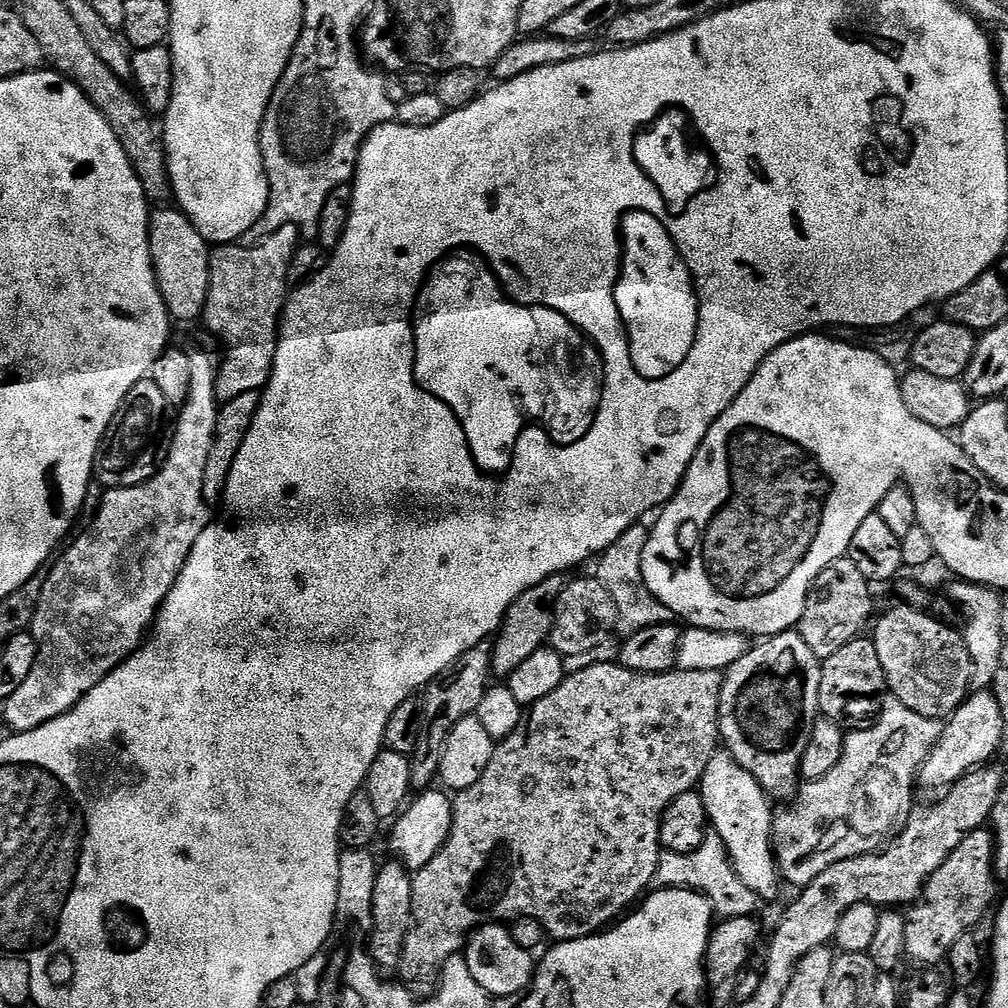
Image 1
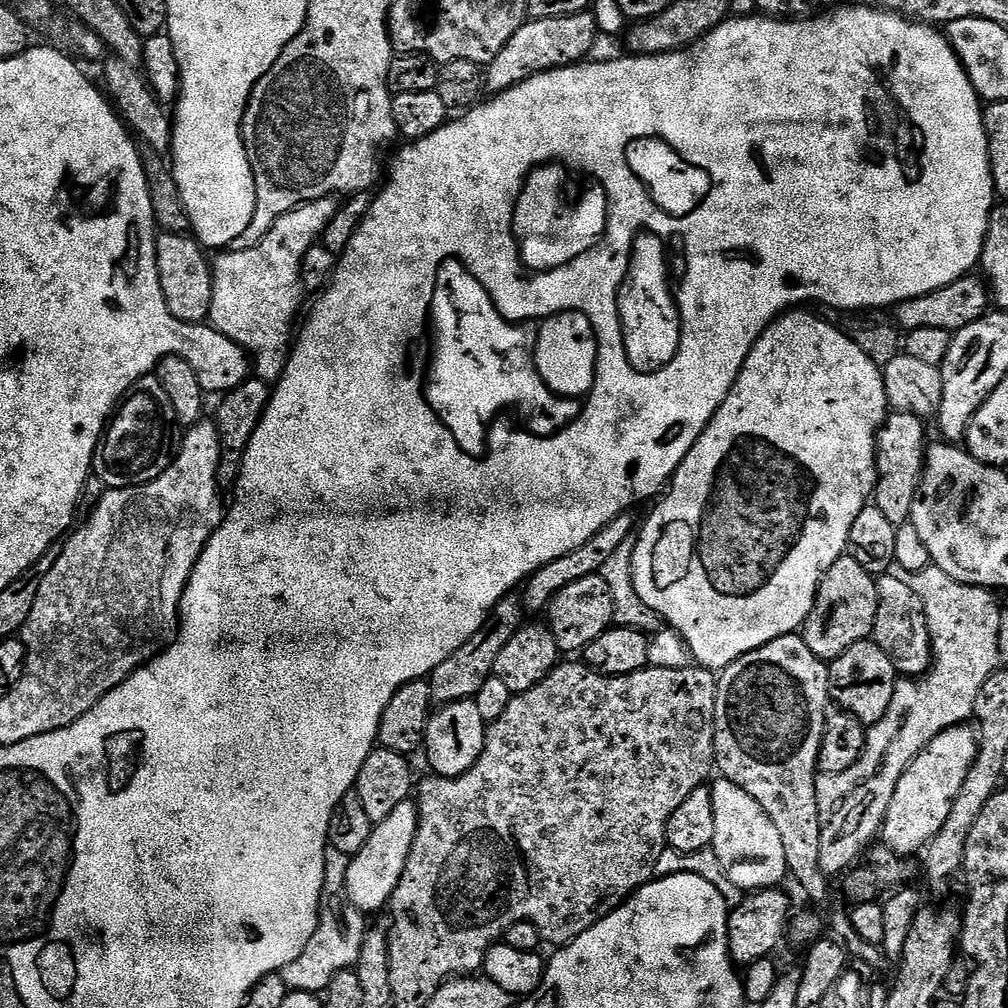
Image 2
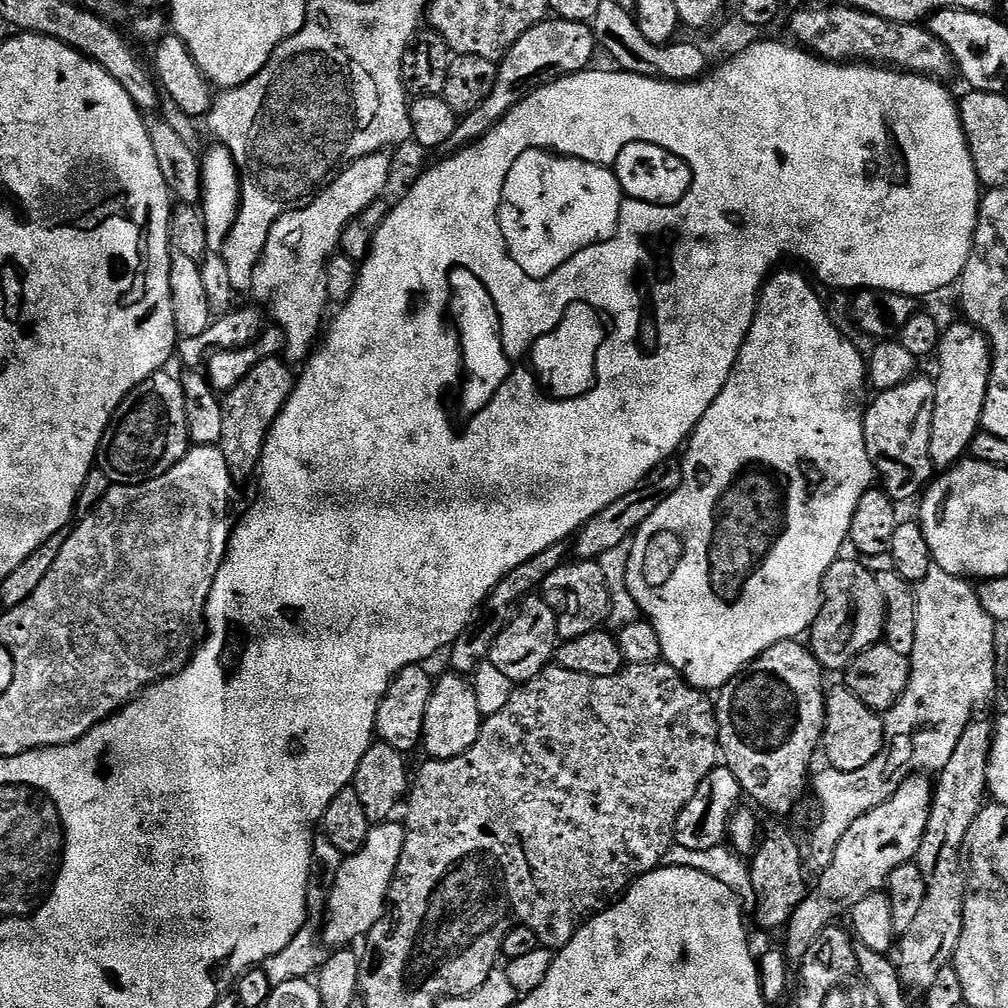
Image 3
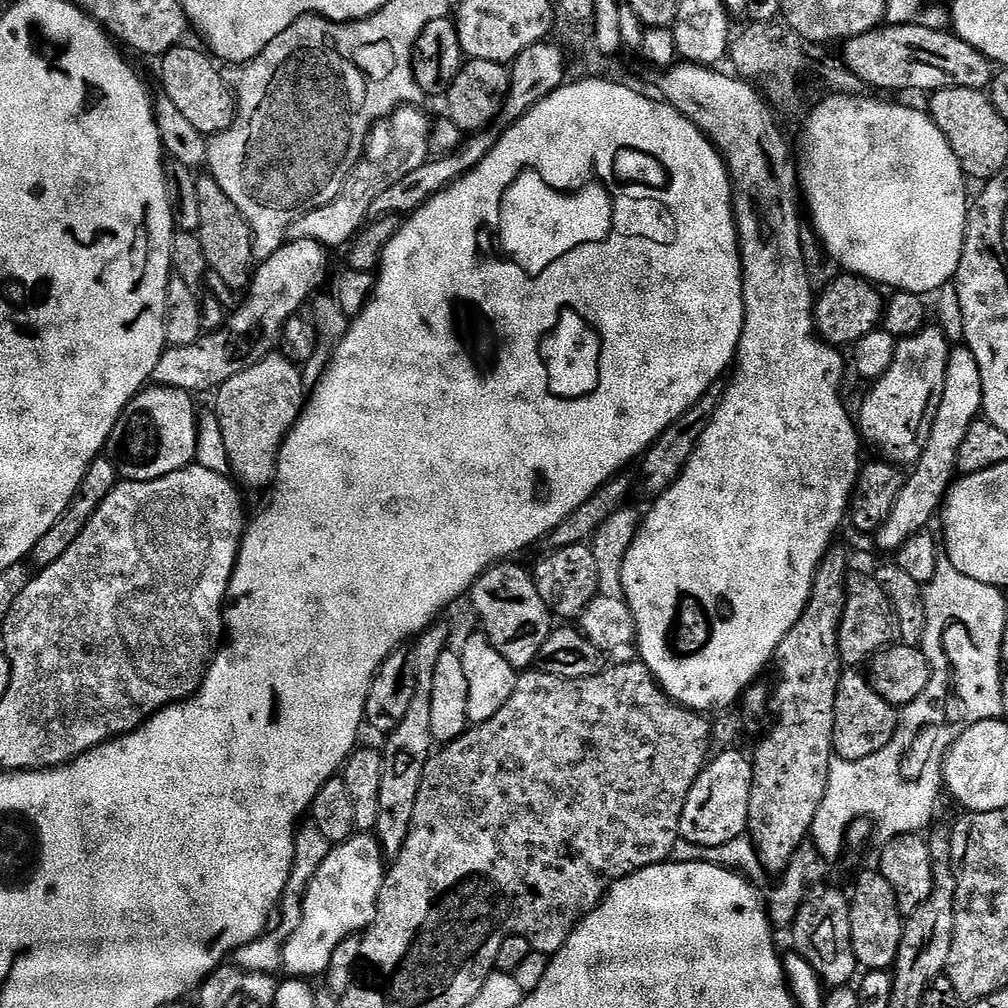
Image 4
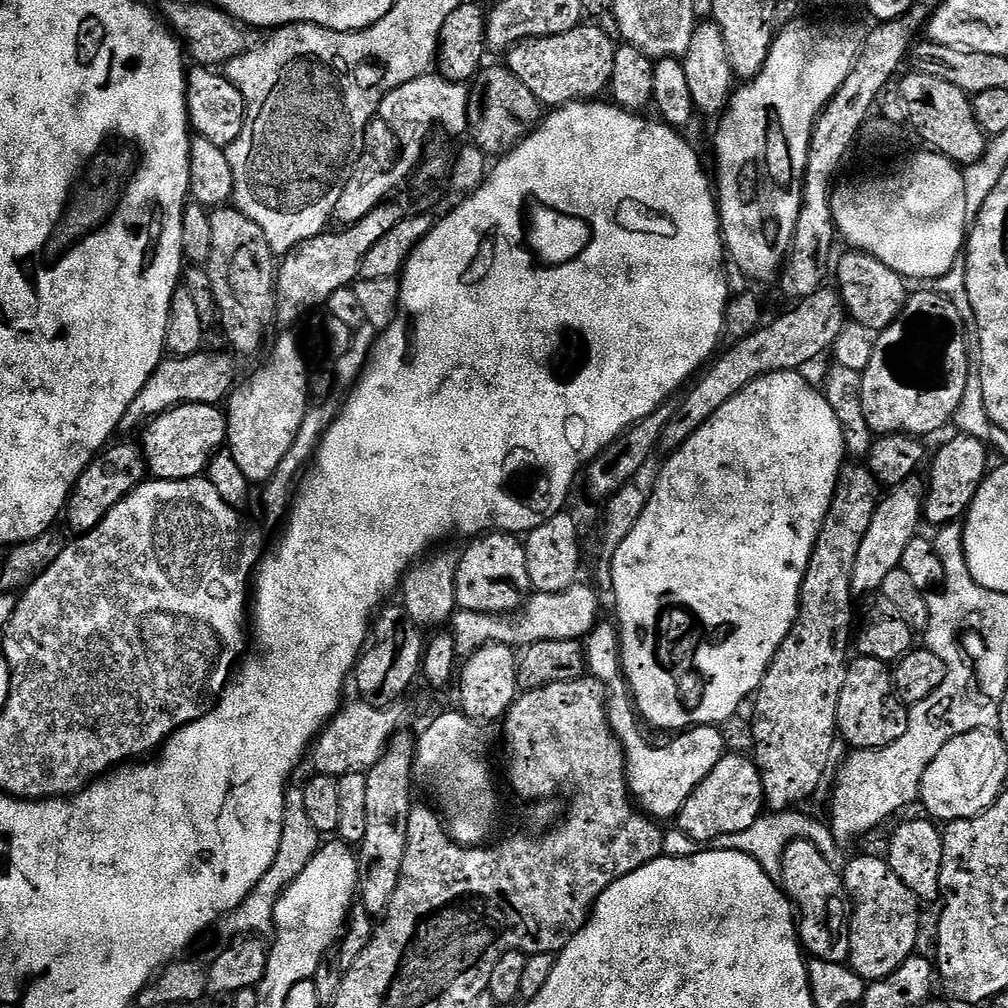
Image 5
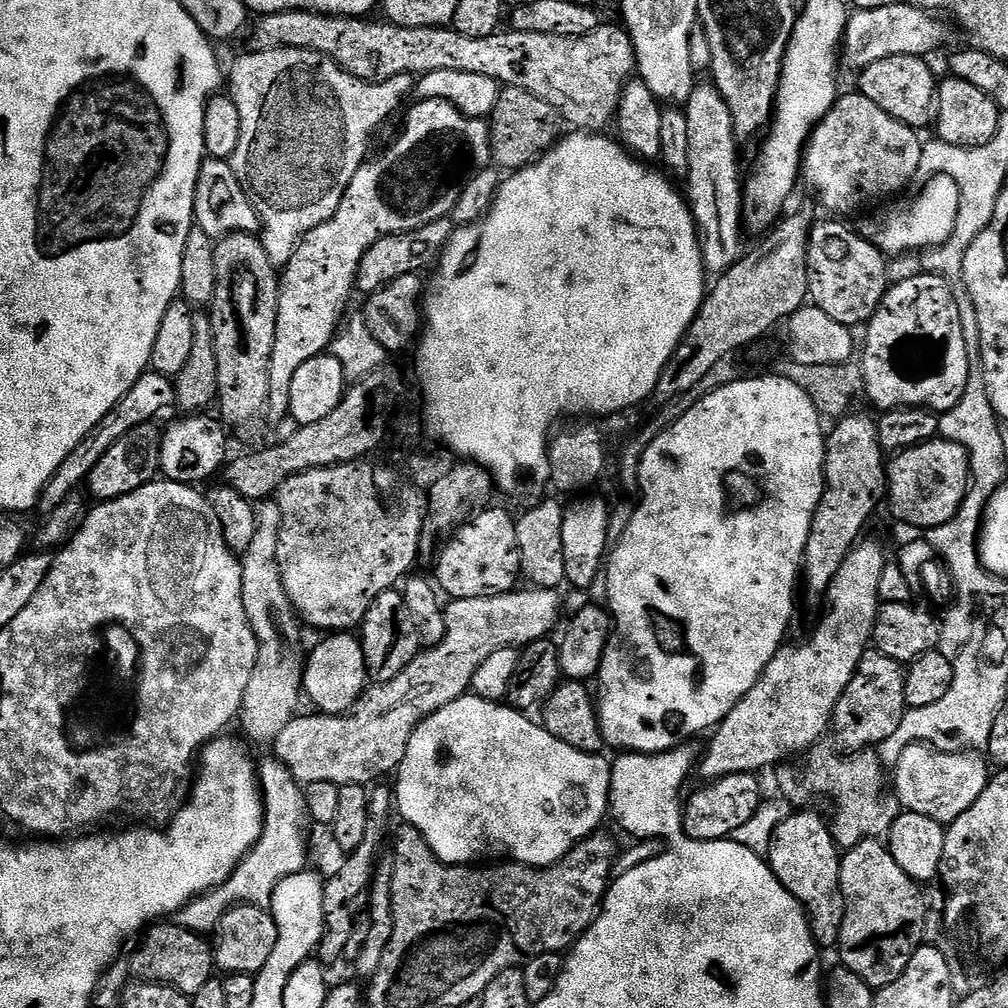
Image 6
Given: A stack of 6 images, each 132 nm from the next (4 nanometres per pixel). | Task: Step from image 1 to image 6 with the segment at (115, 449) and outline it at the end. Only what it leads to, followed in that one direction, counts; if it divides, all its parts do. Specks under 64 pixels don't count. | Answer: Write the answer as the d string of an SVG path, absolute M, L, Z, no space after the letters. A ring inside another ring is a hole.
M184 414L181 420L176 420L167 429L163 429L160 441L162 450L160 451L160 471L163 479L173 480L179 484L190 484L193 486L203 485L203 480L208 480L212 475L219 473L225 467L228 455L228 436L225 425L212 414Z

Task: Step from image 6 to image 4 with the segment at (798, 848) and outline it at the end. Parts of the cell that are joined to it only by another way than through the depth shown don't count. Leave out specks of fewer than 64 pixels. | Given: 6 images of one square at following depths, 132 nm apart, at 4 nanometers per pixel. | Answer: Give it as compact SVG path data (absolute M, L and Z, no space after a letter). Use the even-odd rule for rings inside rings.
M813 887L790 924L792 940L796 943L793 944L795 951L800 952L802 958L806 958L810 966L814 966L814 970L818 970L829 989L851 985L858 976L858 965L850 934L851 909L849 897L845 893L843 896L836 888Z

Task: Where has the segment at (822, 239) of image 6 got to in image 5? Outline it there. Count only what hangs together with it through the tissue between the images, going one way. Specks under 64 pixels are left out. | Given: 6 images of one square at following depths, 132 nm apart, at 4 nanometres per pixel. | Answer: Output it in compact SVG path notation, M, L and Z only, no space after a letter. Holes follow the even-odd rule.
M848 250L848 253L836 264L836 280L847 315L855 323L866 326L874 334L883 332L900 319L910 295L905 277L890 270L886 262L878 262L878 258L865 252Z

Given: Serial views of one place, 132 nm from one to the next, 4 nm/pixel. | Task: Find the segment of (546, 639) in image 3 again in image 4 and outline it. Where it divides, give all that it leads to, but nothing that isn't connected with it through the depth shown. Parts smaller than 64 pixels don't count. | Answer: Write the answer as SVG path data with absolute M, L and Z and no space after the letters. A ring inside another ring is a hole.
M501 562L487 568L478 579L472 583L470 601L480 615L483 635L517 670L528 670L539 661L540 651L546 643L546 638L554 630L554 614L542 602L542 594L538 594L536 577L516 562Z

